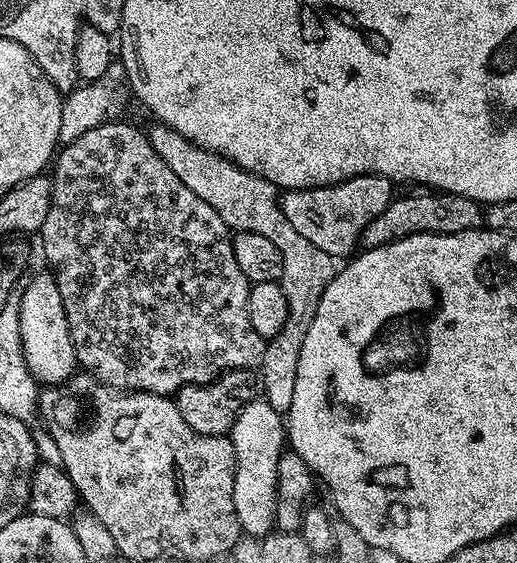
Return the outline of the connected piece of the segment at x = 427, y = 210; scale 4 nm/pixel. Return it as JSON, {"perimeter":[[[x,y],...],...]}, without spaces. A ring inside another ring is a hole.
{"perimeter":[[[438,190],[428,191],[425,198],[409,198],[406,194],[399,194],[391,199],[385,210],[381,210],[381,214],[377,214],[377,218],[373,218],[373,222],[369,222],[369,226],[365,226],[365,230],[359,235],[358,247],[363,250],[376,248],[406,236],[426,232],[457,234],[473,230],[483,224],[483,214],[484,209],[476,200],[470,200],[461,194]]]}

